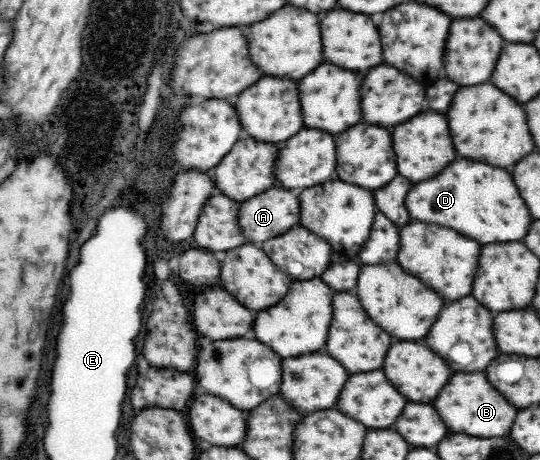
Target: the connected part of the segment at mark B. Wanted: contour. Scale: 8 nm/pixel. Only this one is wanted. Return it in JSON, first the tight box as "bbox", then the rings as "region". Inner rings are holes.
{"bbox":[433,372,517,438],"region":[[[471,372],[471,374],[455,374],[445,386],[443,392],[433,400],[433,406],[437,408],[439,416],[447,424],[451,432],[461,432],[461,434],[471,434],[471,436],[481,436],[481,438],[495,438],[503,436],[511,430],[515,422],[517,408],[511,406],[485,378],[481,372]]]}

